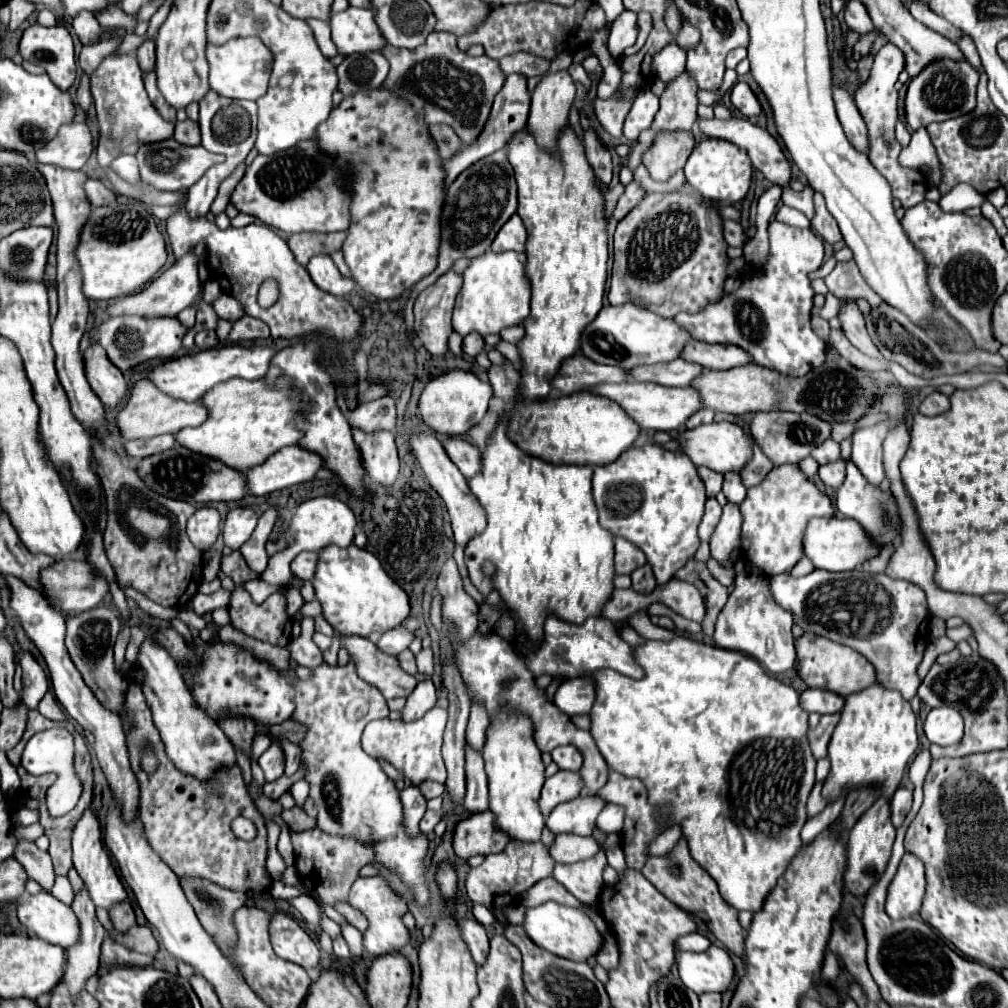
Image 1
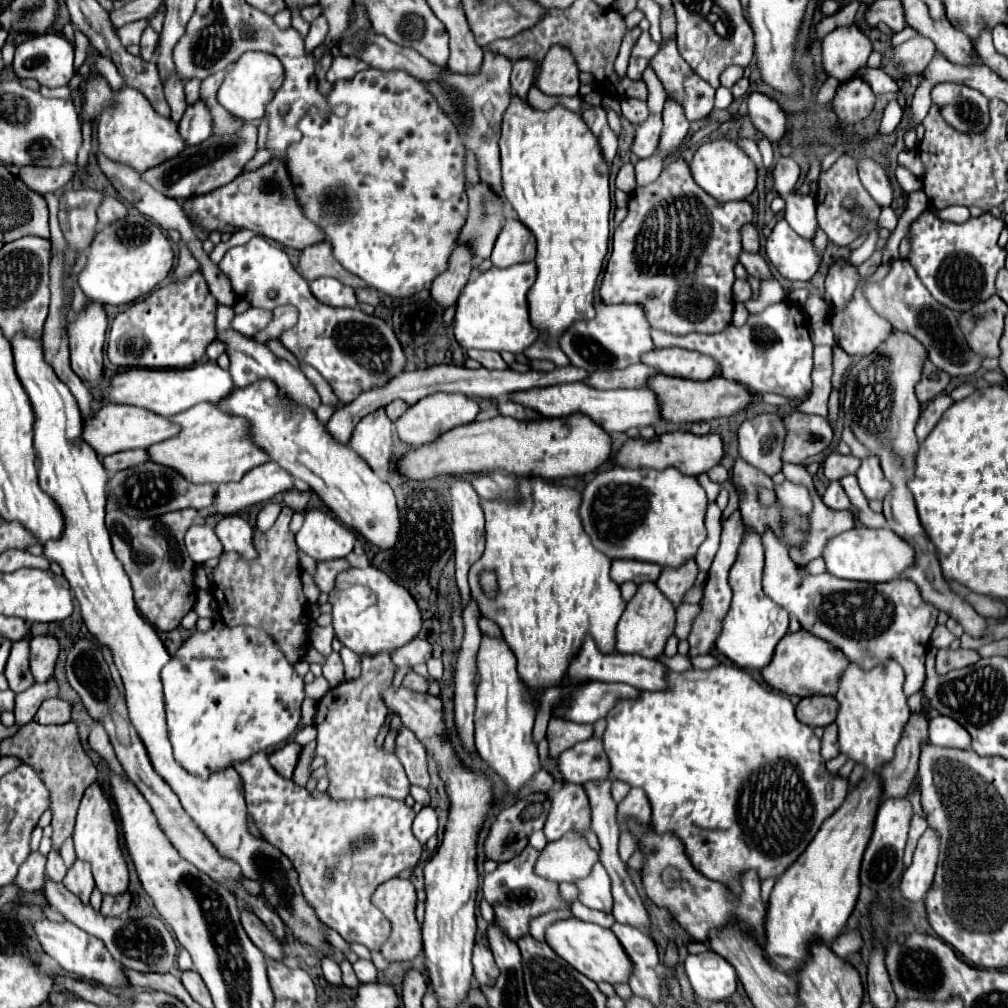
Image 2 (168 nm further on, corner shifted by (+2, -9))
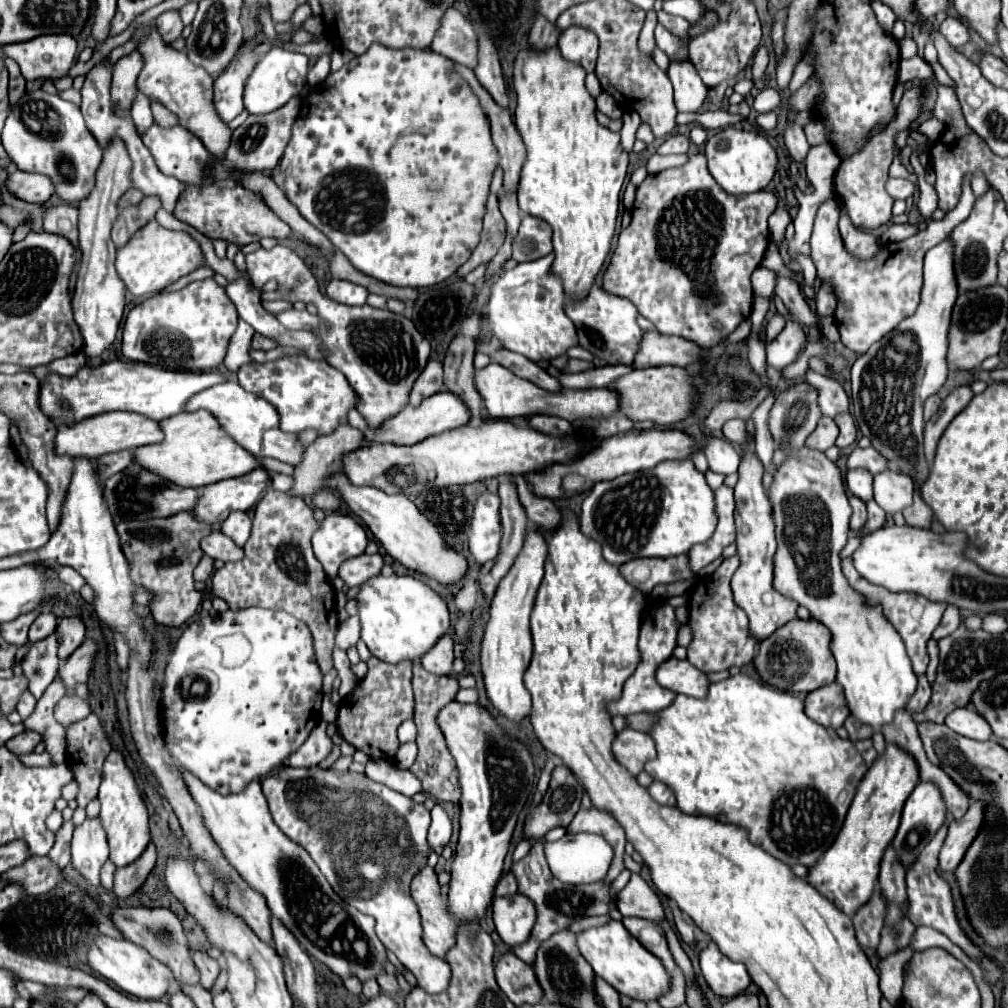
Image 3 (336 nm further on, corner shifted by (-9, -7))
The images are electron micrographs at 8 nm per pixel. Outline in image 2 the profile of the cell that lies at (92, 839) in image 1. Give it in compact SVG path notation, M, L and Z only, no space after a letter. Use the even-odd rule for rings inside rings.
M99 781L91 783L91 787L87 787L87 791L81 799L73 839L75 839L77 857L83 859L83 861L89 861L91 867L93 867L95 885L103 893L109 893L109 895L123 893L129 885L129 869L127 869L127 861L125 861L121 845L119 845L119 827L117 827L115 813L111 809L109 799L103 795L103 789L101 789Z

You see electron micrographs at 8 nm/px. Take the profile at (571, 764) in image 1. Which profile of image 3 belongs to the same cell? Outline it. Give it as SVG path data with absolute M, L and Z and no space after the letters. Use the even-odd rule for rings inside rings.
M624 729L612 741L612 755L630 775L636 777L642 771L642 761L654 757L654 741L642 731Z

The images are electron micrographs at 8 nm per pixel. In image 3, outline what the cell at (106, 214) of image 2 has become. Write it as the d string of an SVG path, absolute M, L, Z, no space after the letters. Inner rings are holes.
M154 197L142 199L138 205L126 207L112 225L112 241L116 245L124 245L130 239L130 233L138 231L142 225L146 225L150 219L154 219L154 213L160 209L158 201Z

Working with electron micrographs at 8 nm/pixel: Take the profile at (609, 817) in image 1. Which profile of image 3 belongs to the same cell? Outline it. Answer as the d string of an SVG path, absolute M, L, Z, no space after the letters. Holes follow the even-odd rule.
M654 781L648 787L648 793L660 805L674 805L674 793L670 793L670 789L666 789L666 785L662 785L660 781Z

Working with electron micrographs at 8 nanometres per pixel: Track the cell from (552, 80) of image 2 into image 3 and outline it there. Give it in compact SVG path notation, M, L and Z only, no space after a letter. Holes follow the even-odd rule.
M566 29L558 39L558 49L566 61L578 63L586 73L594 71L598 55L598 39L594 33L584 33L584 29Z

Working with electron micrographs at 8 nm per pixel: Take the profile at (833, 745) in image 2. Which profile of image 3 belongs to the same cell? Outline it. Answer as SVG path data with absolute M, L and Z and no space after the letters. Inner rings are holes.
M852 715L846 719L844 727L846 727L846 731L848 731L848 739L850 739L852 743L856 743L856 741L860 741L860 739L868 739L868 737L872 737L870 729L866 729L864 725L858 725L858 721L854 721Z

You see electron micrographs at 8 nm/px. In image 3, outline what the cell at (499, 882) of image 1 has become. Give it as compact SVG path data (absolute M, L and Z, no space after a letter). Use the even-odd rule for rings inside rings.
M536 841L530 849L530 853L520 859L518 863L512 863L510 873L516 877L518 881L518 893L528 897L534 907L536 907L536 923L534 929L528 937L528 941L514 949L514 953L526 963L532 965L534 963L534 953L538 949L538 945L542 941L546 941L550 935L566 929L574 919L580 917L588 917L588 915L606 915L608 913L608 885L598 883L590 883L590 885L568 885L568 883L560 883L558 879L552 877L546 857L544 857L544 843Z

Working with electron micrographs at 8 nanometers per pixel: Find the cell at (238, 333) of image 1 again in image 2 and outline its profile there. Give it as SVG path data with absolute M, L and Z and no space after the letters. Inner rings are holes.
M291 305L277 307L275 309L275 319L263 331L259 331L253 339L259 341L259 343L265 343L267 339L279 337L281 331L285 331L285 327L293 327L295 325L297 317L299 317L299 311L295 311L295 307L291 307Z

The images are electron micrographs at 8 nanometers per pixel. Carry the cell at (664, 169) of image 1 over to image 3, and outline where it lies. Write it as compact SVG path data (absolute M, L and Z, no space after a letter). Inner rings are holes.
M686 61L686 65L670 65L668 77L674 85L674 101L678 111L698 113L706 99L708 87L698 77L694 65L690 61Z

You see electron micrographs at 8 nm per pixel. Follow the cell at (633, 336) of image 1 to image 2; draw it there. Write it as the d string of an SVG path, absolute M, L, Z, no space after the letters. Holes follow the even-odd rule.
M603 301L595 303L595 319L579 321L567 327L567 331L559 337L559 347L571 359L575 367L581 367L589 373L605 371L605 369L625 369L641 361L641 355L653 349L649 323L639 305L607 305Z

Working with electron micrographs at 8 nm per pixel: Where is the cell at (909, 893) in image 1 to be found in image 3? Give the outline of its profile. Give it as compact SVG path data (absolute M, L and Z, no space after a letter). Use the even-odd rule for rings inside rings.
M970 805L970 809L964 813L964 817L954 819L948 825L946 841L938 855L938 869L942 873L954 871L958 867L958 861L962 861L962 853L966 853L966 845L974 839L974 833L978 833L978 825L982 823L982 805Z

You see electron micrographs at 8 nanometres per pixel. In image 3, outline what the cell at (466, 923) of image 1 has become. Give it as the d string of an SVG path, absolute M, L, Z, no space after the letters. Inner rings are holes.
M512 951L498 957L494 965L496 983L508 995L508 999L520 1007L524 1003L540 1003L542 1001L542 987L534 977L534 969L528 967L524 961L514 957Z

